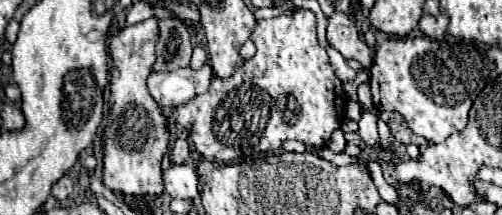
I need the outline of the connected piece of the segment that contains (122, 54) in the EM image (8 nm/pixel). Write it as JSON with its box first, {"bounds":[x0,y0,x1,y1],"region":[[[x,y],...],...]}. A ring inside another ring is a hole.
{"bounds":[103,16,169,196],"region":[[[153,16],[145,22],[133,24],[123,28],[117,36],[111,38],[109,52],[111,52],[111,82],[109,82],[109,108],[103,118],[103,184],[111,192],[121,192],[129,196],[159,196],[163,192],[163,180],[161,180],[161,158],[167,152],[169,144],[169,132],[165,128],[165,116],[161,114],[157,102],[147,92],[147,76],[151,72],[151,66],[155,62],[155,46],[159,38],[159,18]]]}

